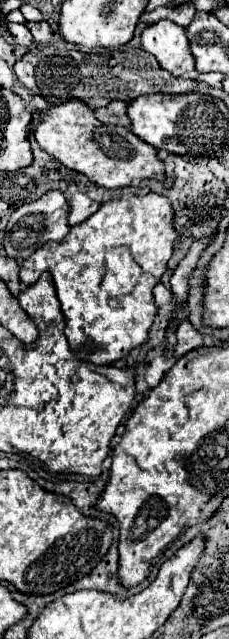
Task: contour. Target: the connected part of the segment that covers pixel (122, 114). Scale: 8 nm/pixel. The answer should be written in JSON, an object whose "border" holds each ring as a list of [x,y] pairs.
{"border":[[[112,101],[106,107],[94,109],[94,113],[96,113],[96,119],[100,123],[106,123],[106,125],[122,125],[122,127],[130,129],[130,121],[128,121],[128,111],[126,109],[128,109],[128,103],[126,101]]]}

